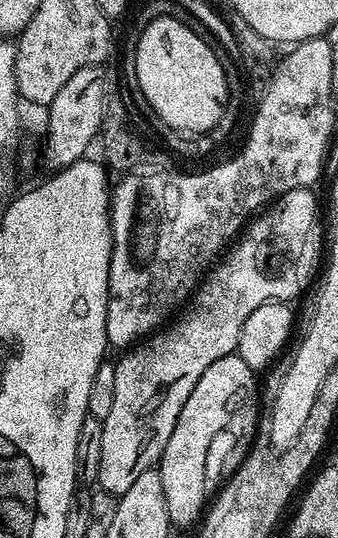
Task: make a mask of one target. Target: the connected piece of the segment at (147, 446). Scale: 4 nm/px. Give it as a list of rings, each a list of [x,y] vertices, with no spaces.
[[[311,188],[286,191],[263,212],[253,216],[235,244],[213,264],[210,272],[201,280],[183,310],[184,317],[177,316],[167,327],[151,334],[146,343],[131,346],[121,356],[125,357],[115,362],[114,404],[110,406],[110,415],[106,415],[103,421],[102,455],[98,459],[98,485],[101,490],[115,495],[122,494],[137,481],[138,475],[159,462],[166,442],[174,432],[174,423],[178,423],[182,403],[186,403],[186,399],[190,399],[190,391],[194,391],[194,383],[202,379],[202,371],[206,371],[210,363],[218,363],[218,359],[236,353],[238,335],[242,335],[242,323],[250,319],[250,311],[258,311],[258,307],[271,301],[288,303],[293,300],[291,297],[299,295],[300,288],[304,285],[300,273],[304,252],[308,249],[308,236],[316,221],[316,197],[312,192]]]

